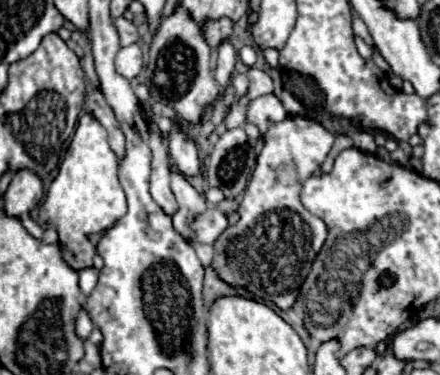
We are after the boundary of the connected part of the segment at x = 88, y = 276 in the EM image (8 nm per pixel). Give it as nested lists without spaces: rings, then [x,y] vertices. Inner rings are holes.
[[[90,267],[90,269],[82,269],[78,273],[80,273],[80,289],[82,289],[82,293],[90,295],[92,289],[96,287],[96,283],[98,283],[98,269]]]

